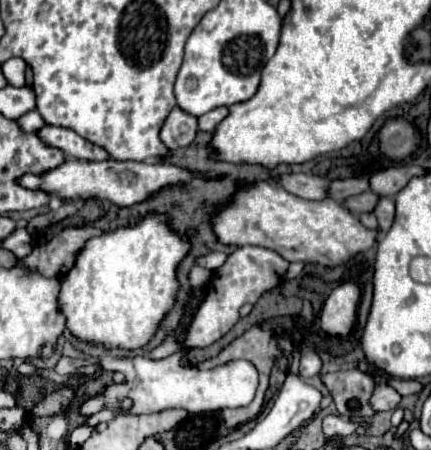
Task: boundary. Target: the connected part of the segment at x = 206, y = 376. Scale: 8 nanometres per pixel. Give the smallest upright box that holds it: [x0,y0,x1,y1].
[82,348,258,416]

